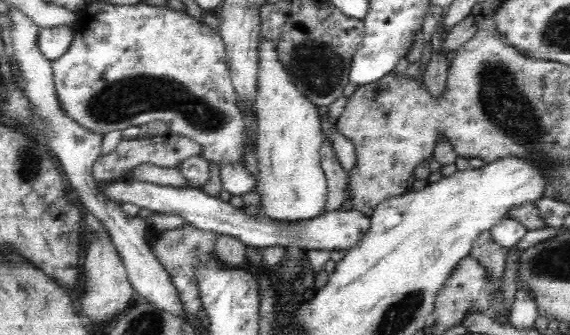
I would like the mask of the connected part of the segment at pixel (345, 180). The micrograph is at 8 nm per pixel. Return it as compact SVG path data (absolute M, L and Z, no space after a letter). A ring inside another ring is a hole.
M326 133L320 147L320 156L321 167L328 185L328 196L321 209L321 214L324 214L339 209L341 203L347 199L347 195L352 195L352 193L349 189L349 174L338 162L332 143Z

